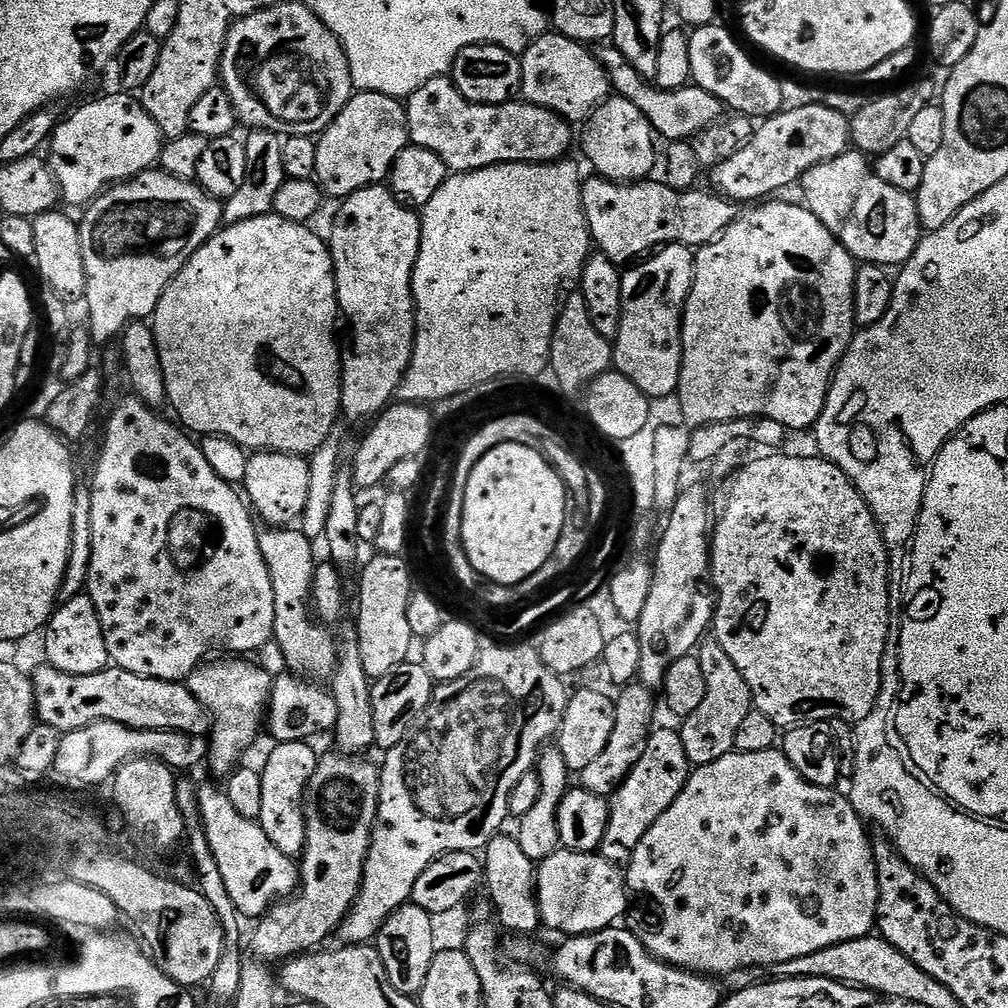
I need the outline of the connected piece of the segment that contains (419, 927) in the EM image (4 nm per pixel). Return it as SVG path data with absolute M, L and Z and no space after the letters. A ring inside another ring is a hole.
M409 902L403 904L394 914L390 914L390 918L376 935L374 946L382 958L382 966L386 966L386 980L403 996L419 997L422 982L426 982L426 974L430 974L430 962L437 953L433 943L431 920L431 912Z

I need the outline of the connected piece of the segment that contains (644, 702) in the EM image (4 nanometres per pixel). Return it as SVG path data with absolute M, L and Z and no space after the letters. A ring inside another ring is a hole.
M633 682L623 685L617 692L620 693L615 693L614 696L614 730L610 733L610 742L606 742L602 754L598 754L598 758L594 758L594 762L590 762L590 766L586 766L586 770L578 774L579 787L605 798L611 797L628 777L630 770L634 770L638 758L642 758L646 750L648 737L654 731L652 715L656 712L656 704L652 701L653 689Z

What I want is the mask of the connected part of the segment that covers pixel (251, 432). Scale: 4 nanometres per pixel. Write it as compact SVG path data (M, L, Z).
M269 214L259 216L258 218L250 218L246 222L238 222L237 224L229 224L221 227L219 232L216 232L203 244L196 253L186 262L186 266L182 266L182 270L178 273L170 283L168 288L160 296L160 301L155 312L150 317L150 327L153 334L156 336L157 350L162 358L162 370L166 378L166 390L168 391L167 403L172 404L174 411L180 415L179 423L183 425L189 433L199 434L200 436L225 436L240 445L245 450L259 450L262 452L285 452L291 456L302 456L305 458L311 457L312 453L317 452L322 446L322 442L326 442L326 438L331 434L333 428L337 427L338 420L336 415L341 415L340 407L340 369L342 367L342 352L341 349L336 349L336 340L332 337L332 327L336 324L336 316L338 320L338 305L336 303L336 277L332 270L332 253L329 245L320 236L315 236L311 232L311 227L308 224L299 224L298 222L290 222L286 218Z

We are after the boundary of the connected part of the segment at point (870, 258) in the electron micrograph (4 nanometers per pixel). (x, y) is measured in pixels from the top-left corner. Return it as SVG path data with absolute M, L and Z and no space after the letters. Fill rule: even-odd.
M849 150L830 162L814 166L799 180L798 188L804 191L803 203L840 239L840 245L857 261L871 265L902 266L921 242L922 229L913 193L894 190L894 186L882 182L863 152Z

